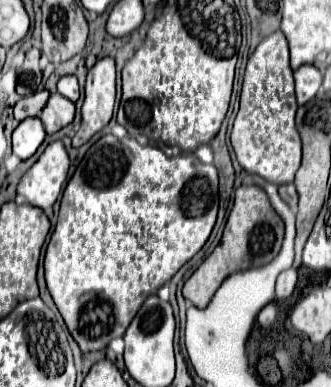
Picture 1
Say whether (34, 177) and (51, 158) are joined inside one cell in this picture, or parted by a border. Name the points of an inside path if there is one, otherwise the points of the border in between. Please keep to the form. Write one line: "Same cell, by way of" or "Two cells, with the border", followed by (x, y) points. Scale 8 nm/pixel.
Same cell, by way of (41, 166)

